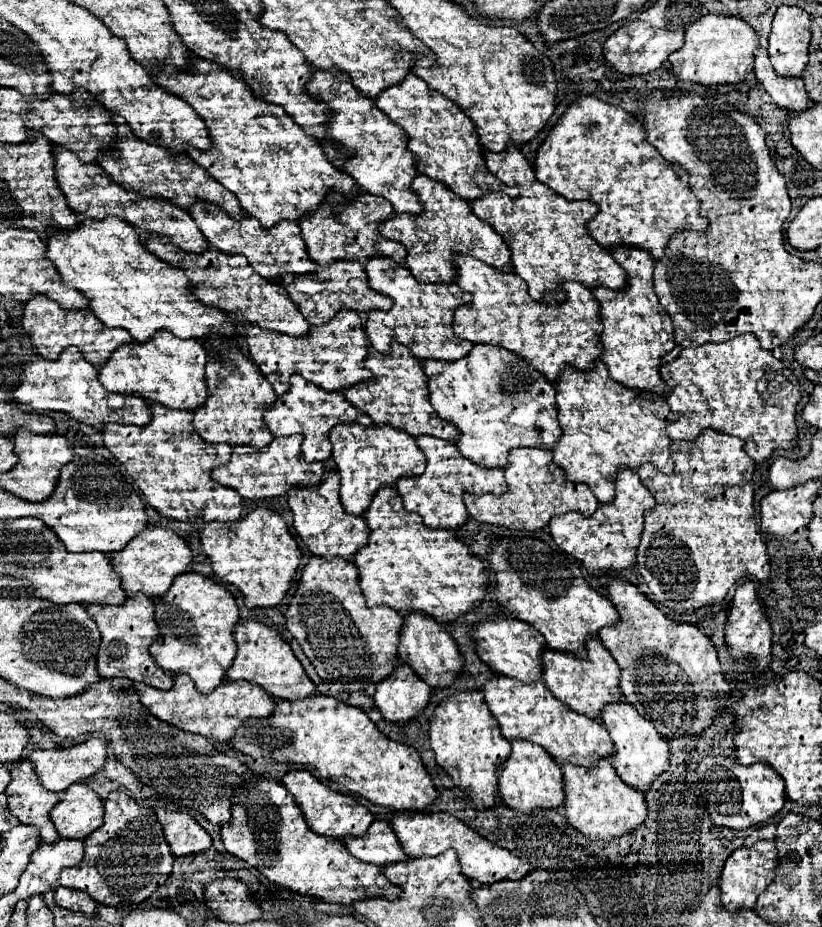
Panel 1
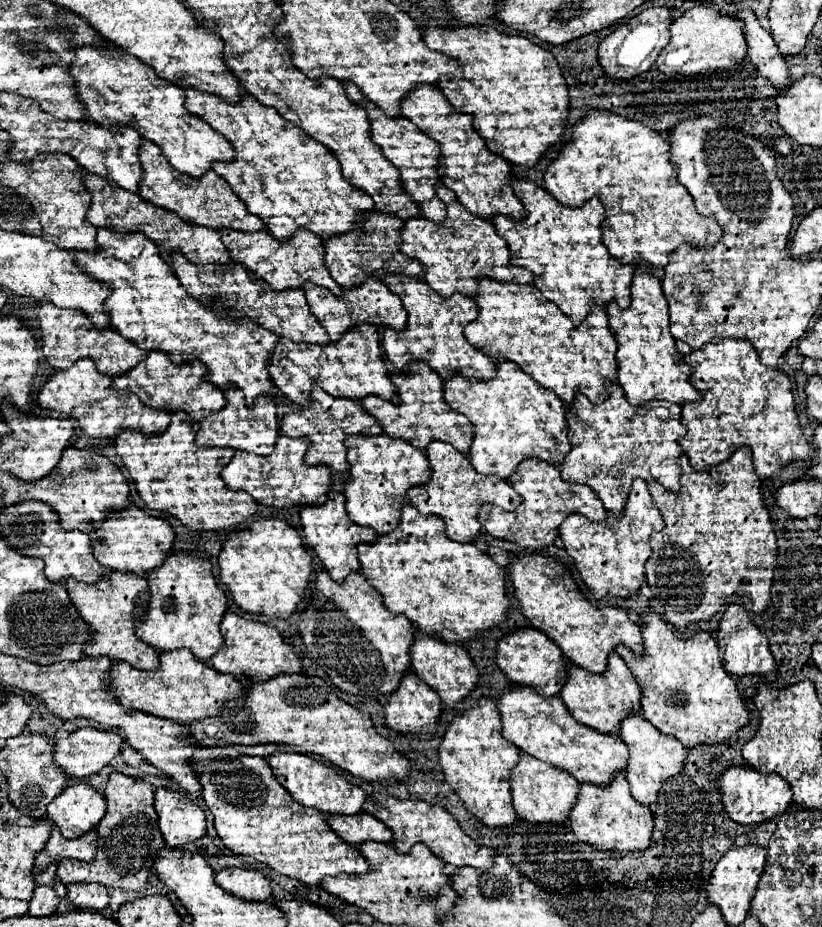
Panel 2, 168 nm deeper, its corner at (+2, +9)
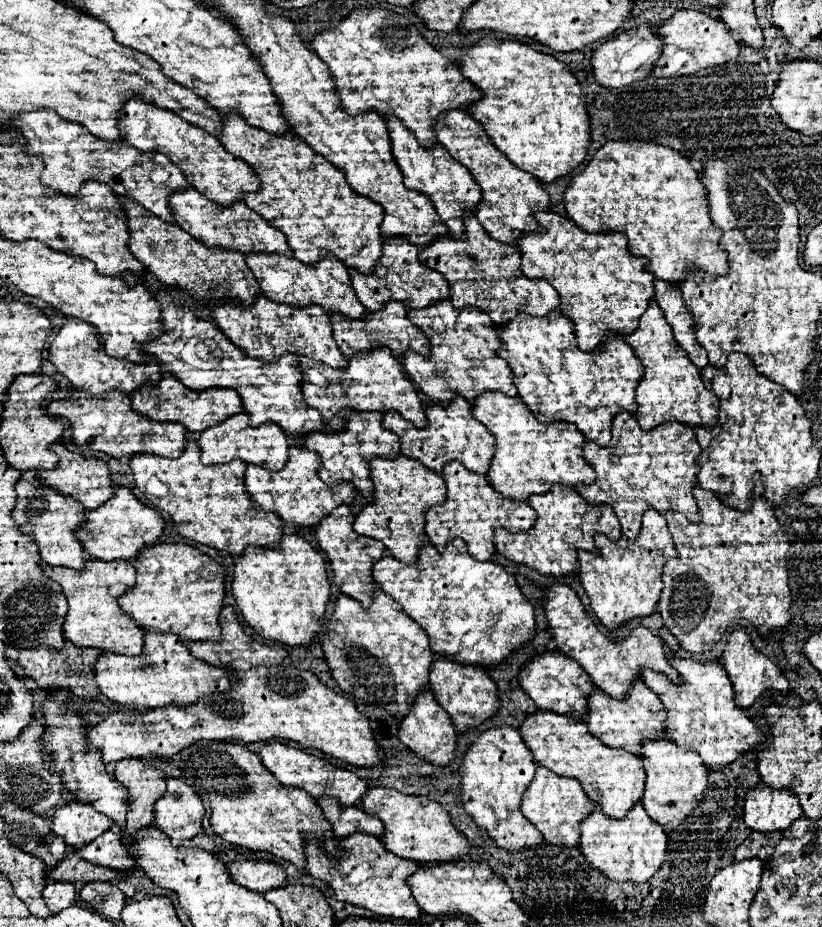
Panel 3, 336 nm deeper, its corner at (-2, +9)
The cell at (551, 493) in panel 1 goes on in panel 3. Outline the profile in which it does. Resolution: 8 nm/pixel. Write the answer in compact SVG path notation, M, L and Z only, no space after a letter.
M553 484L547 494L529 496L529 506L537 512L537 520L529 532L509 532L507 528L495 528L495 548L511 562L527 564L541 574L563 576L579 568L577 550L593 552L593 536L605 532L611 540L621 536L621 526L615 512L607 504L591 506L573 488L563 484Z

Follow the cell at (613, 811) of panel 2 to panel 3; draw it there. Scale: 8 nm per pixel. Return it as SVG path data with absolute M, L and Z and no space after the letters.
M637 802L621 820L605 816L605 812L601 812L601 808L595 806L595 810L581 822L579 848L585 854L585 858L605 876L619 882L647 882L665 858L667 834L661 828L661 824L647 816L641 802Z

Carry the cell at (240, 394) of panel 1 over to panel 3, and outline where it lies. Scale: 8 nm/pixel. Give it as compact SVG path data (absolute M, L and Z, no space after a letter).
M247 412L231 416L229 420L201 432L199 446L201 446L203 464L221 464L221 462L239 458L243 462L253 462L253 464L265 466L267 470L281 470L289 456L289 444L287 444L285 432L281 428L277 428L277 424L263 424L257 428L249 426Z

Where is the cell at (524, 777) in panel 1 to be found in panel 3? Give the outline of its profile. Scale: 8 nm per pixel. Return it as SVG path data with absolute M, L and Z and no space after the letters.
M543 766L537 768L535 778L531 780L529 788L525 790L523 802L521 802L521 812L525 818L537 826L537 830L543 834L547 844L557 844L557 846L575 846L579 844L579 824L583 818L589 816L589 812L595 808L593 800L585 796L579 780L557 776L551 770L545 770Z

